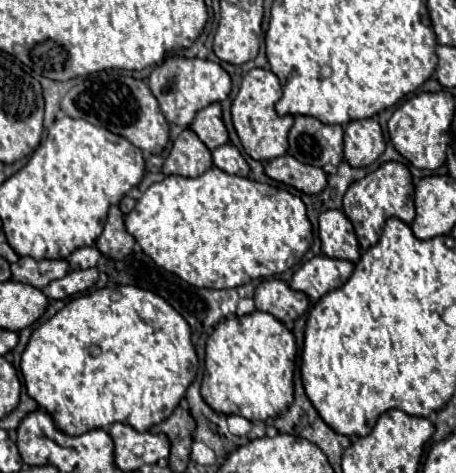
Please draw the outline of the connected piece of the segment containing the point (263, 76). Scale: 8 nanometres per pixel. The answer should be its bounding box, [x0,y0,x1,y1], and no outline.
[232,68,294,162]

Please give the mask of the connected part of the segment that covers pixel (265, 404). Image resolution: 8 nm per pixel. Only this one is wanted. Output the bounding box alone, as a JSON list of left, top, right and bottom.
[202,310,294,422]

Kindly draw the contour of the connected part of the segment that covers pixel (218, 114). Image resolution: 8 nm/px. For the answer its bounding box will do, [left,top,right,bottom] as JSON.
[190,104,228,150]

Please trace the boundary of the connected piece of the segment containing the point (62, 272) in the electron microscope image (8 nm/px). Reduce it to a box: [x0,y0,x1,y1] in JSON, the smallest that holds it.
[10,258,68,290]

